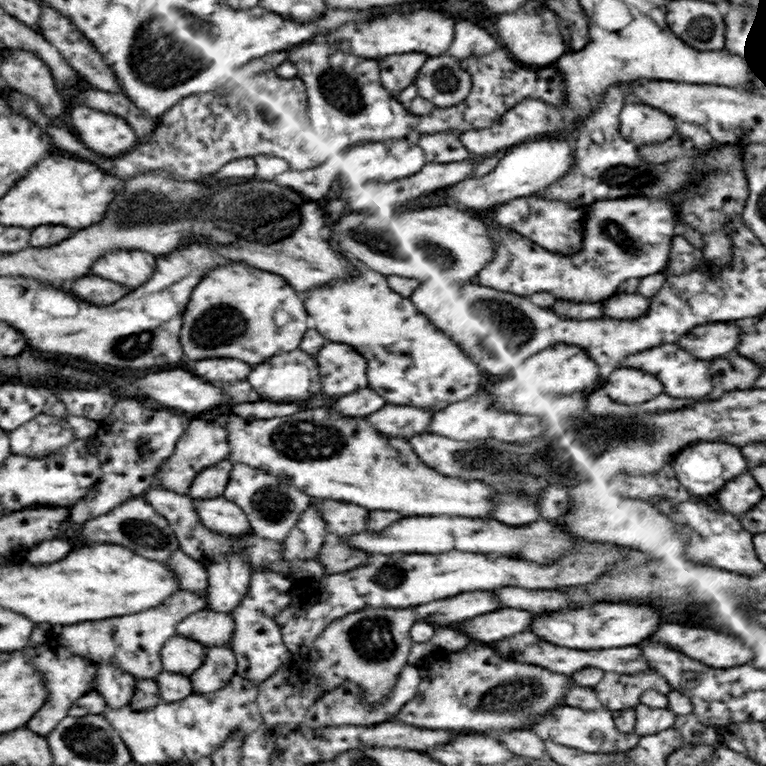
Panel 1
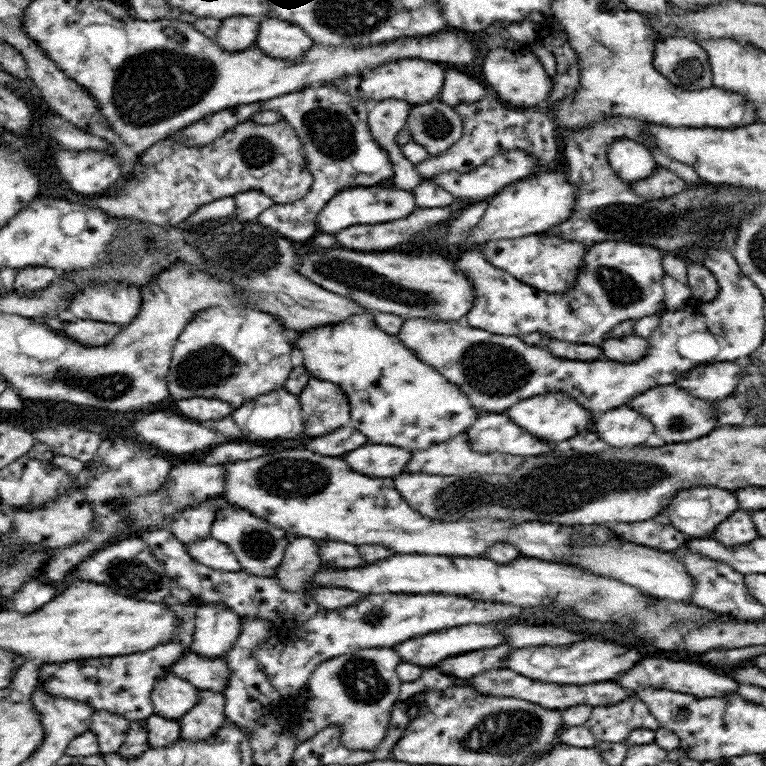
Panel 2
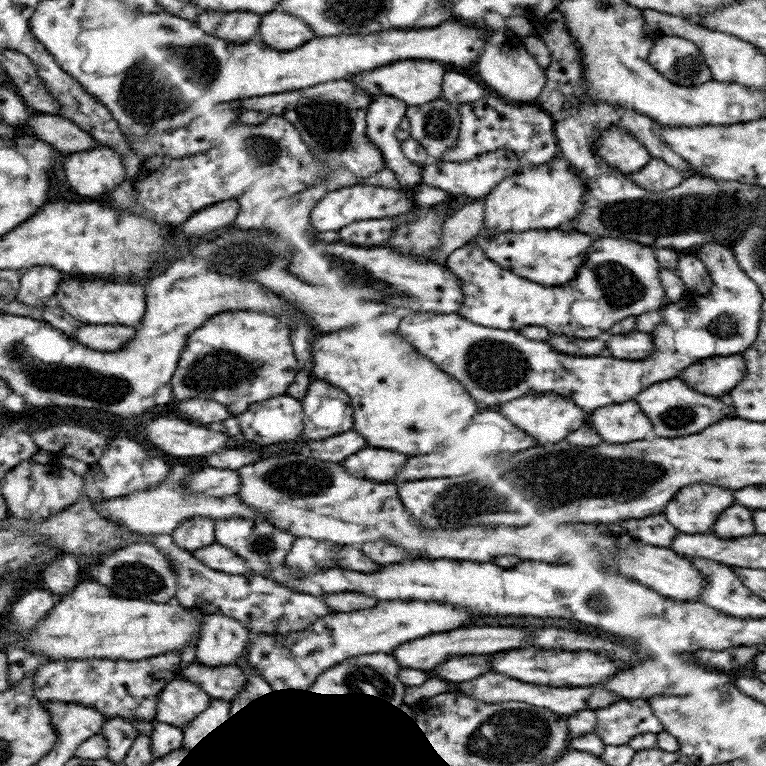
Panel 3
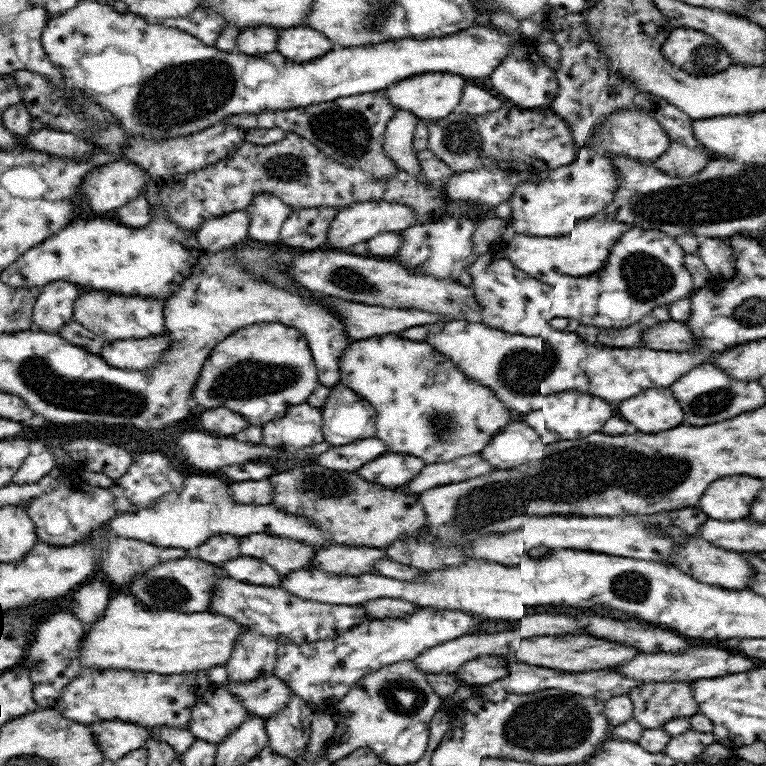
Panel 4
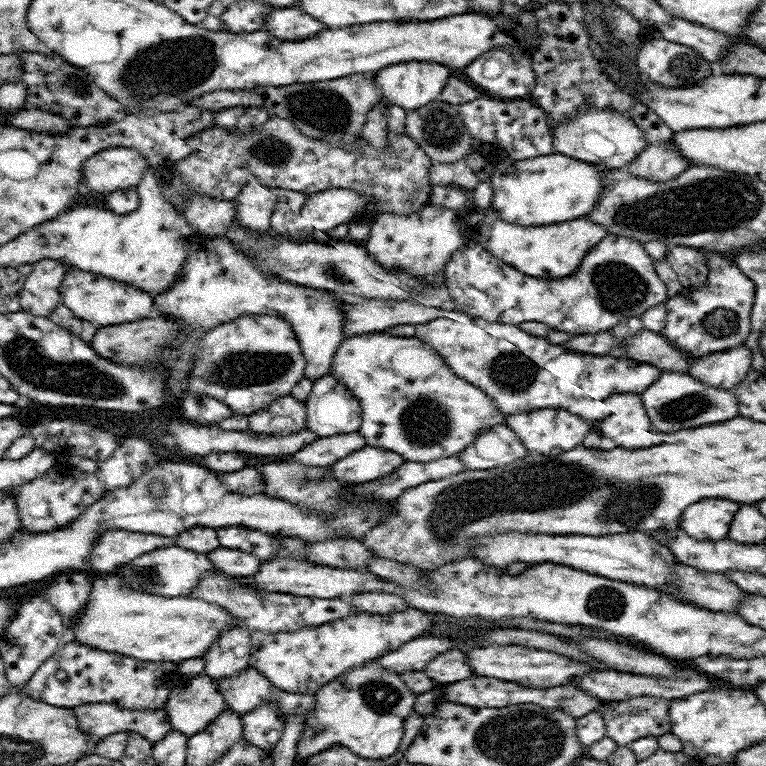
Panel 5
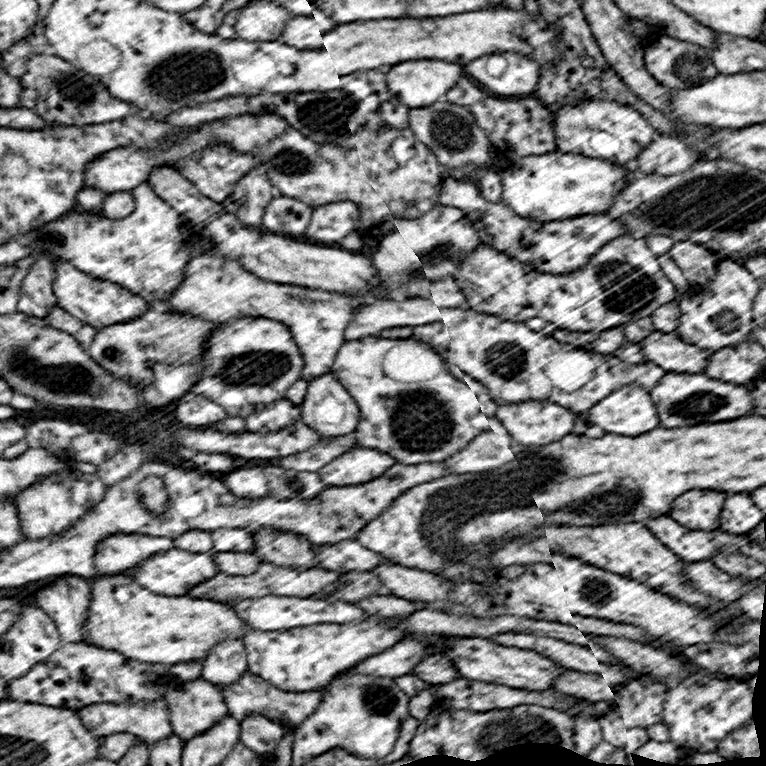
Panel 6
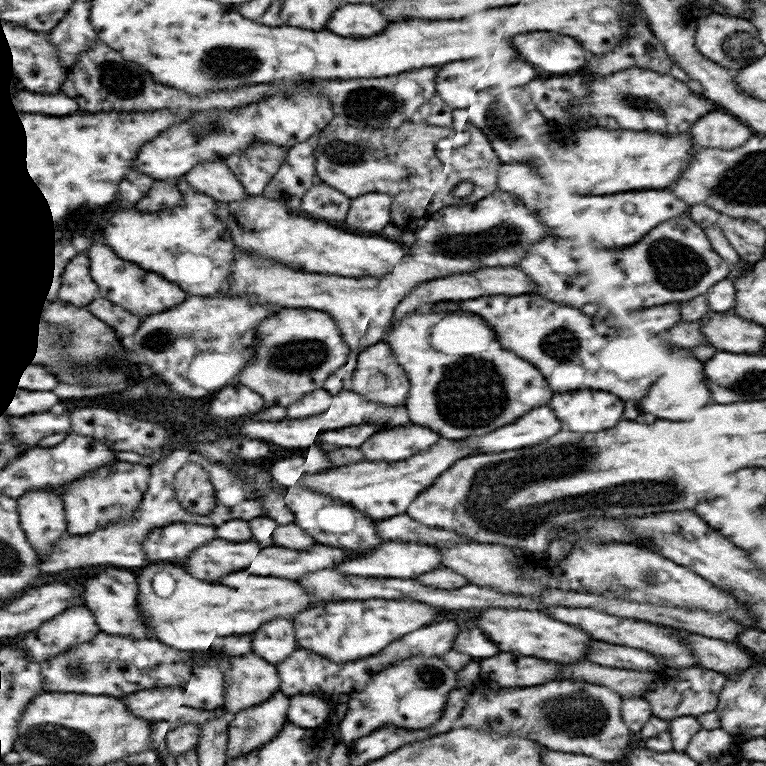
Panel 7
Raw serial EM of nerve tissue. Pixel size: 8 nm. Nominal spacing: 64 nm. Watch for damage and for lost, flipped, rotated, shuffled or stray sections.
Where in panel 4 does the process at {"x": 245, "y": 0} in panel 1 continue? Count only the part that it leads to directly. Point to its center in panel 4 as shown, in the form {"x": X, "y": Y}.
{"x": 255, "y": 40}

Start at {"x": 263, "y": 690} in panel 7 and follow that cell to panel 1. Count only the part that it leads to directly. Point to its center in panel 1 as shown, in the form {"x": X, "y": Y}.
{"x": 184, "y": 656}

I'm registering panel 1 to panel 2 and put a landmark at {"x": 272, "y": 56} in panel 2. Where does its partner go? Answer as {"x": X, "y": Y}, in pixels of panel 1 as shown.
{"x": 284, "y": 10}

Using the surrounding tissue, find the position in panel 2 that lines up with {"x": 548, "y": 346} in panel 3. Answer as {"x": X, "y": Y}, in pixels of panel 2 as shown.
{"x": 551, "y": 350}

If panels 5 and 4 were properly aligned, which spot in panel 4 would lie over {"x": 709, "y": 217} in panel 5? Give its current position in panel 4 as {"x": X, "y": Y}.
{"x": 737, "y": 206}

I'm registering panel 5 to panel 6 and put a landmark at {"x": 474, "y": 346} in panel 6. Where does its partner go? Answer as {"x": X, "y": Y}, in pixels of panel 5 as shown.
{"x": 485, "y": 357}

